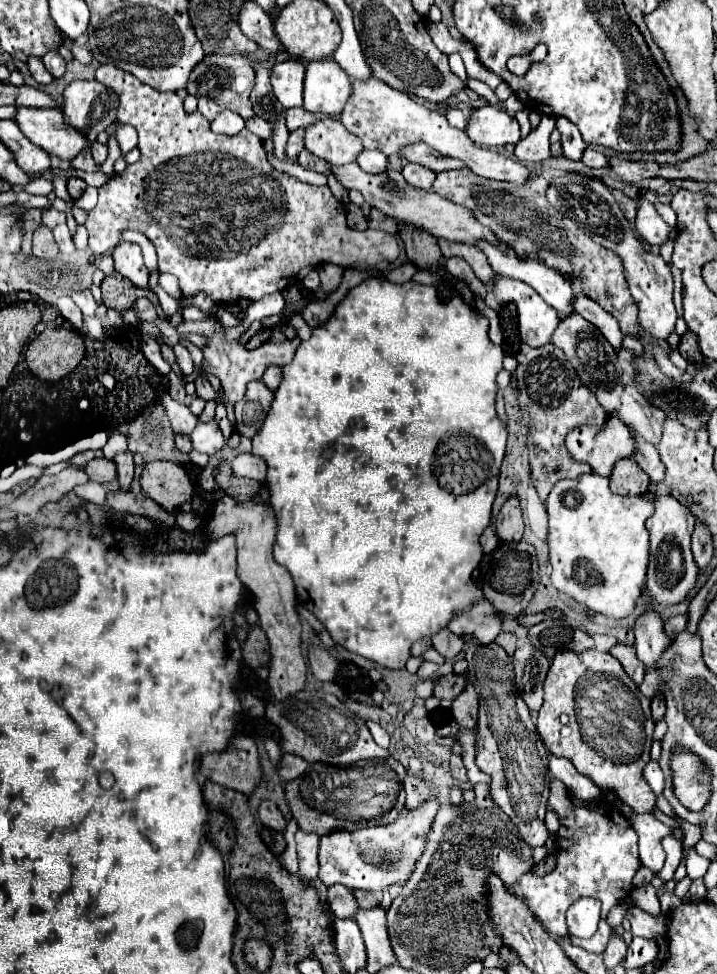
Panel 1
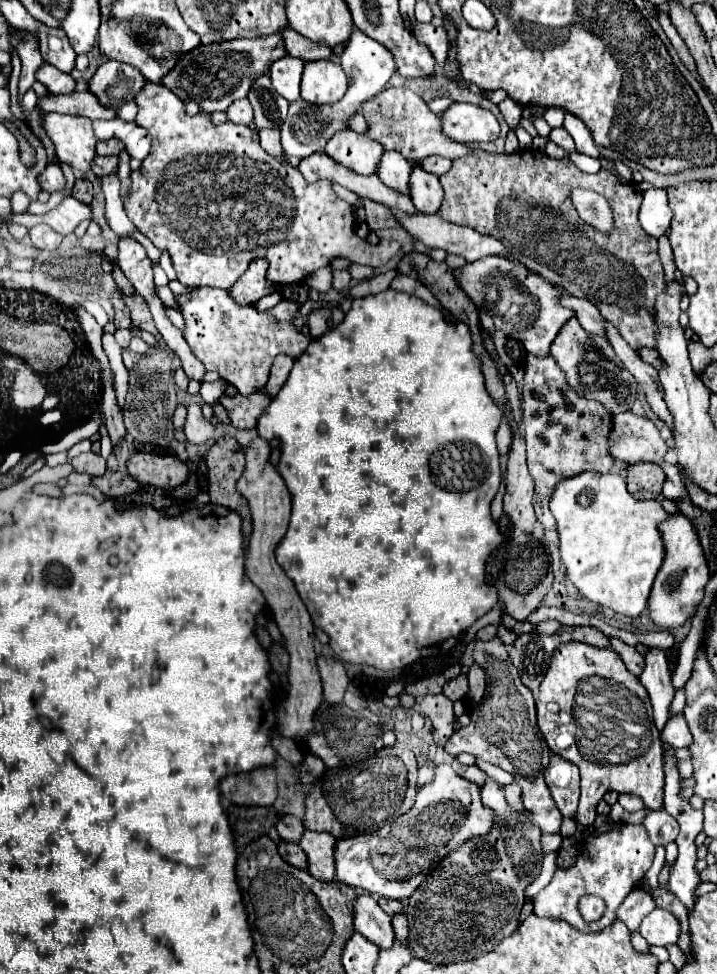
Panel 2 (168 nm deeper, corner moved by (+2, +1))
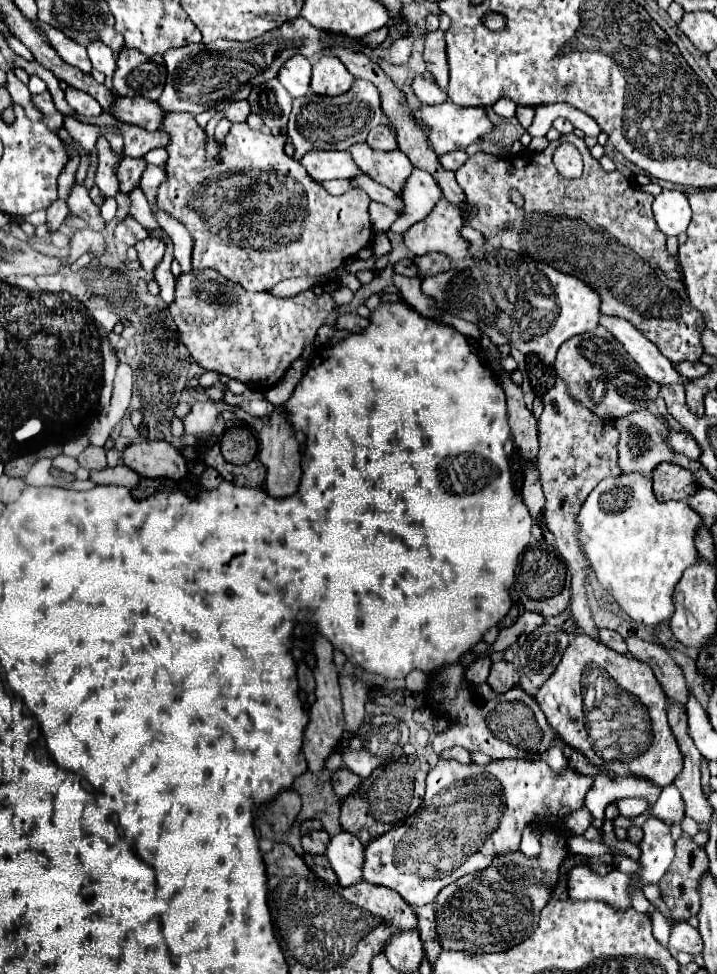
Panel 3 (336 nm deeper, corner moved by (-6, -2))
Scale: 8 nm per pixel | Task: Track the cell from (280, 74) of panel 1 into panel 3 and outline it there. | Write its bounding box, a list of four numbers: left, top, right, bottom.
[277,55,319,97]

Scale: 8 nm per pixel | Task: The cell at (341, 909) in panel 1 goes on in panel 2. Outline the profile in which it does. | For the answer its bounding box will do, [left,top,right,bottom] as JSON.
[355,896,395,948]

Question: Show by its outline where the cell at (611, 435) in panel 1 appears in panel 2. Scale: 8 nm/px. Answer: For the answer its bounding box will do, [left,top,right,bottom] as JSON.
[611,412,669,464]

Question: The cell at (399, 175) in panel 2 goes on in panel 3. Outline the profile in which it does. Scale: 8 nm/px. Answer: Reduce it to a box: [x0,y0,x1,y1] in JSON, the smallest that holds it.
[391,169,443,233]

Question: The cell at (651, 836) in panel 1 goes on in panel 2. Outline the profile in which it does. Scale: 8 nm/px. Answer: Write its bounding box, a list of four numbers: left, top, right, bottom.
[643,810,679,846]

